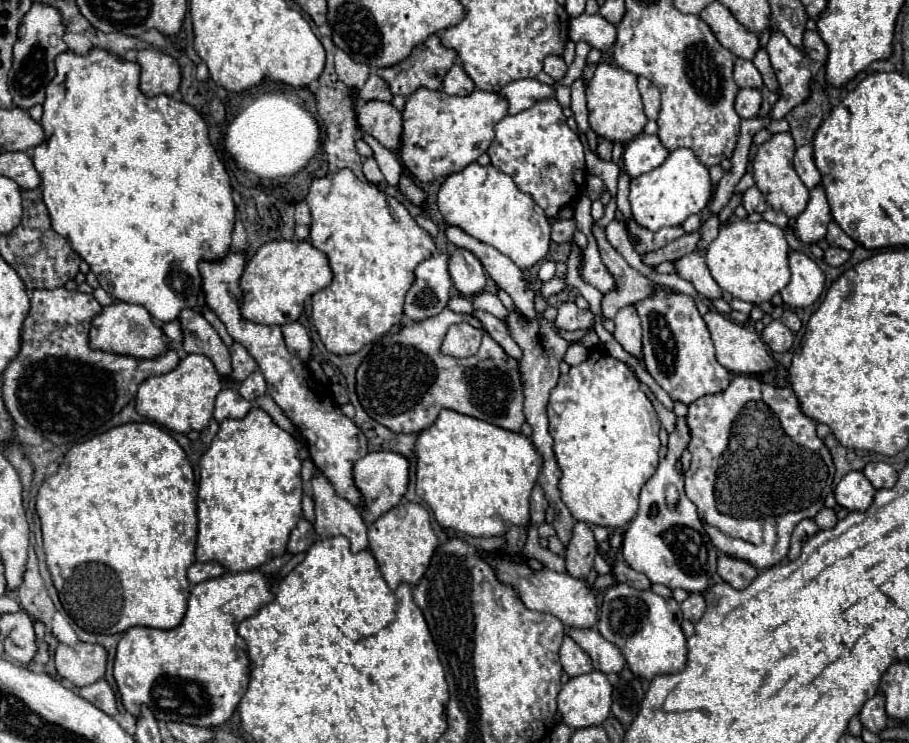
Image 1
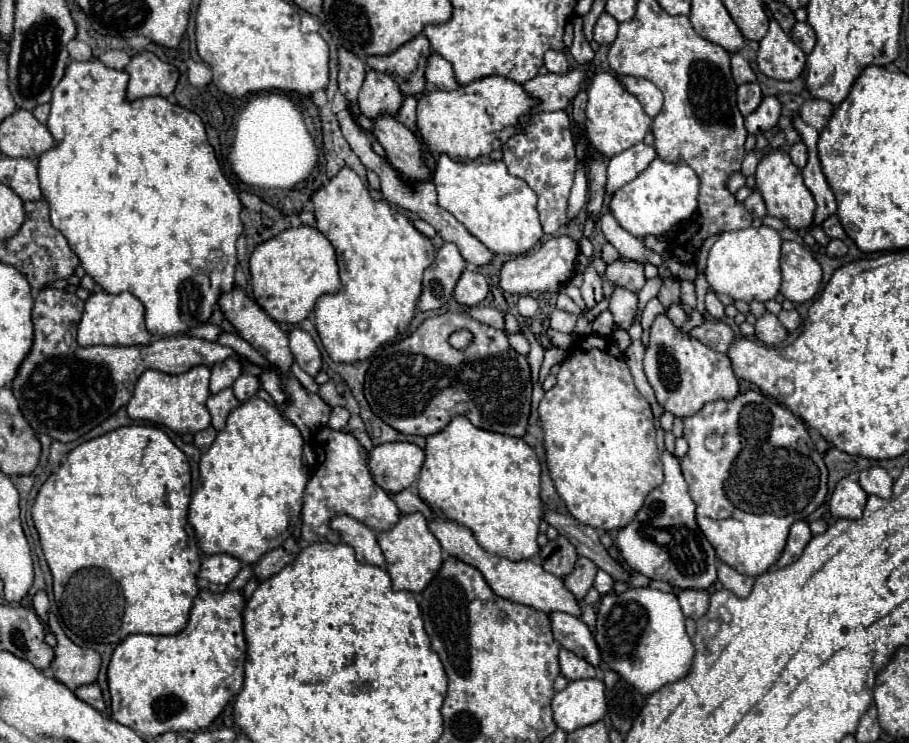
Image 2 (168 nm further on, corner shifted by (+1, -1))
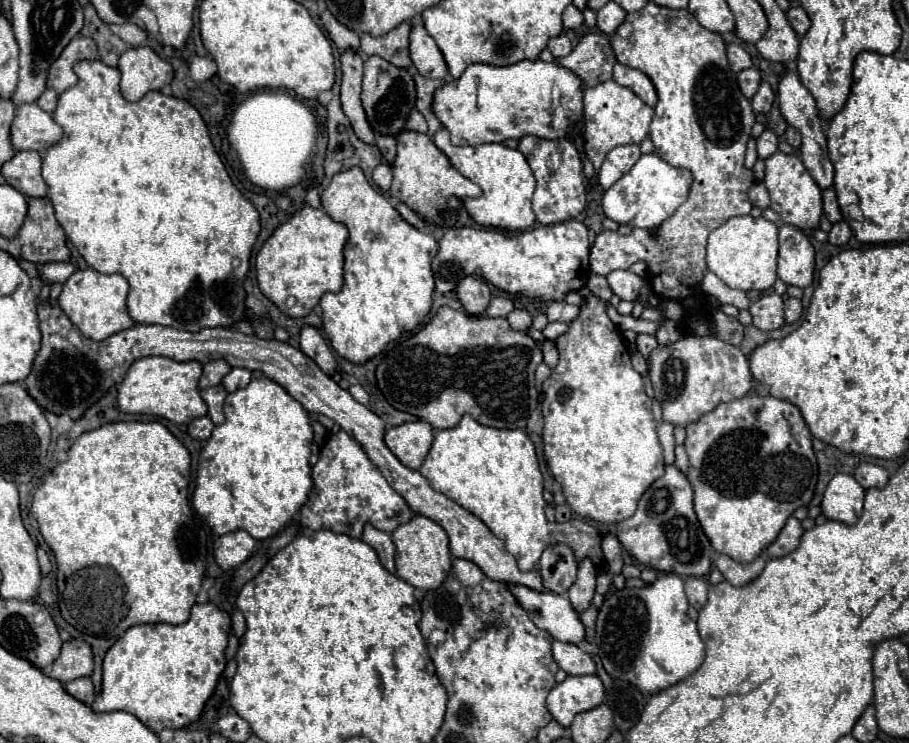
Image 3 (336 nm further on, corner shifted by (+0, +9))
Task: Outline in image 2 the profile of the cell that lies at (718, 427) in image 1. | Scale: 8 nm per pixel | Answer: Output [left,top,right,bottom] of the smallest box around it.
[681,391,829,577]

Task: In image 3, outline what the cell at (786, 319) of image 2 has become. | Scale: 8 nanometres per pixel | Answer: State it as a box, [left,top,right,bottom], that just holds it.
[784,299,802,323]

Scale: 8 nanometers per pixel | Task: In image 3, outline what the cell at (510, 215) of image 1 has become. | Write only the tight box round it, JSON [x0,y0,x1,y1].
[434,129,536,231]

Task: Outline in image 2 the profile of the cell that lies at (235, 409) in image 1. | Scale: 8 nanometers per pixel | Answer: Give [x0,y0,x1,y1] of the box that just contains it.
[207,389,239,431]

